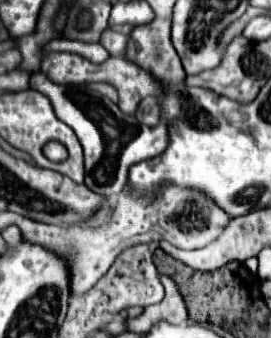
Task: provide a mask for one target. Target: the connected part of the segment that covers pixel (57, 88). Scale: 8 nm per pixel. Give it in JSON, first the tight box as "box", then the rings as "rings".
{"box":[30,71,168,197],"rings":[[[38,71],[31,76],[30,86],[48,95],[56,115],[68,127],[74,129],[76,137],[84,147],[84,169],[86,169],[84,185],[88,185],[88,189],[92,189],[98,195],[104,197],[118,195],[128,181],[130,165],[156,157],[168,145],[168,131],[164,123],[158,123],[156,127],[150,129],[138,123],[134,117],[120,111],[120,107],[112,103],[108,97],[84,85],[56,85],[48,81],[44,73]]]}

